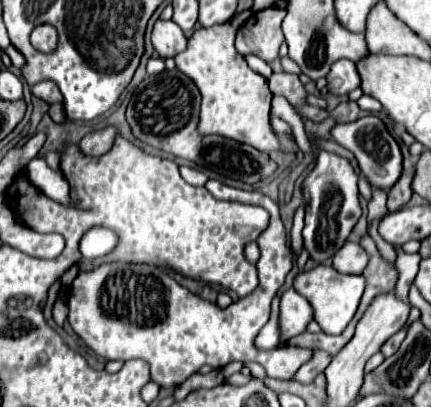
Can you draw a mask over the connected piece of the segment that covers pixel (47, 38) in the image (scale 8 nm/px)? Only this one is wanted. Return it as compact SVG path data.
M37 25L31 33L31 43L43 53L50 53L57 47L57 30L53 25Z

